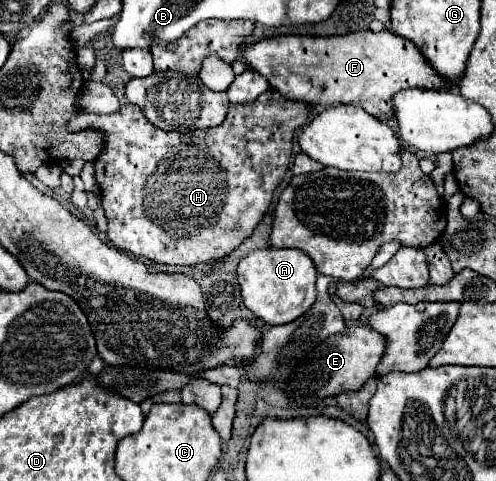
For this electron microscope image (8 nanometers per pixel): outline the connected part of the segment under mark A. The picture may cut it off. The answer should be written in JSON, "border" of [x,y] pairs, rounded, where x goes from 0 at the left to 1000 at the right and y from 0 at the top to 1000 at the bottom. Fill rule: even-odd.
{"border":[[[516,518],[480,547],[480,588],[492,634],[540,676],[573,676],[617,651],[637,622],[637,555],[605,518]]]}

